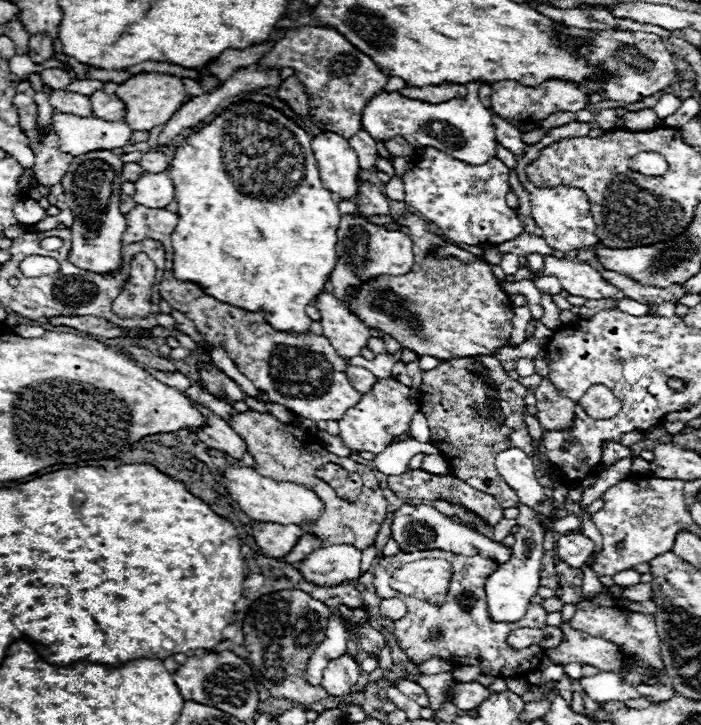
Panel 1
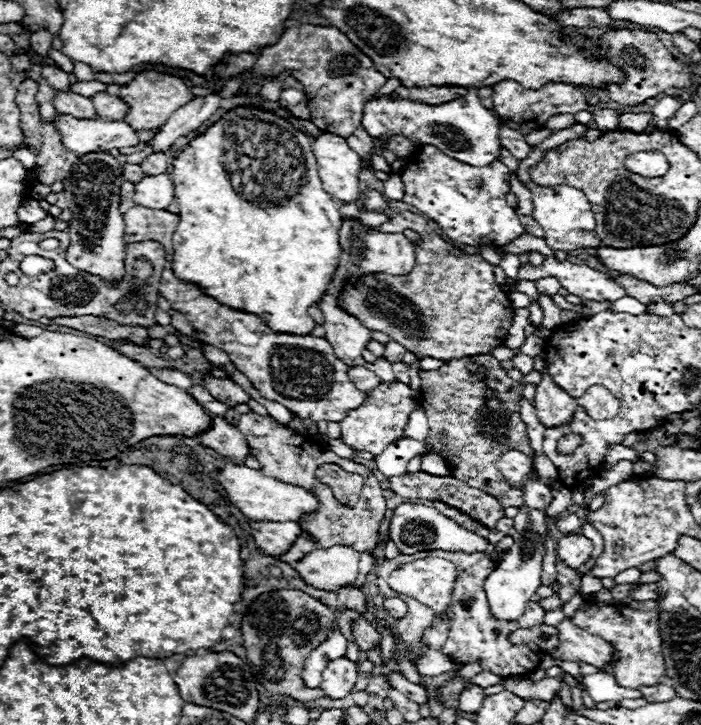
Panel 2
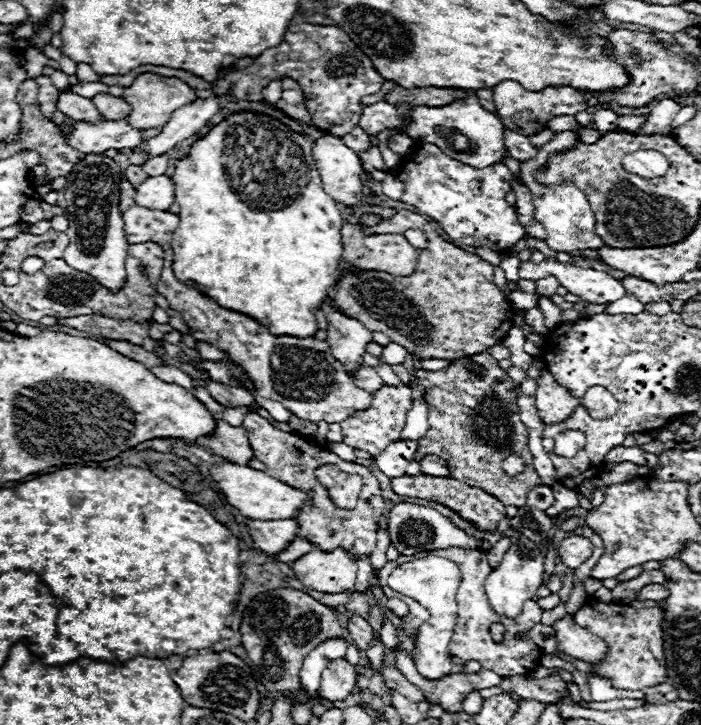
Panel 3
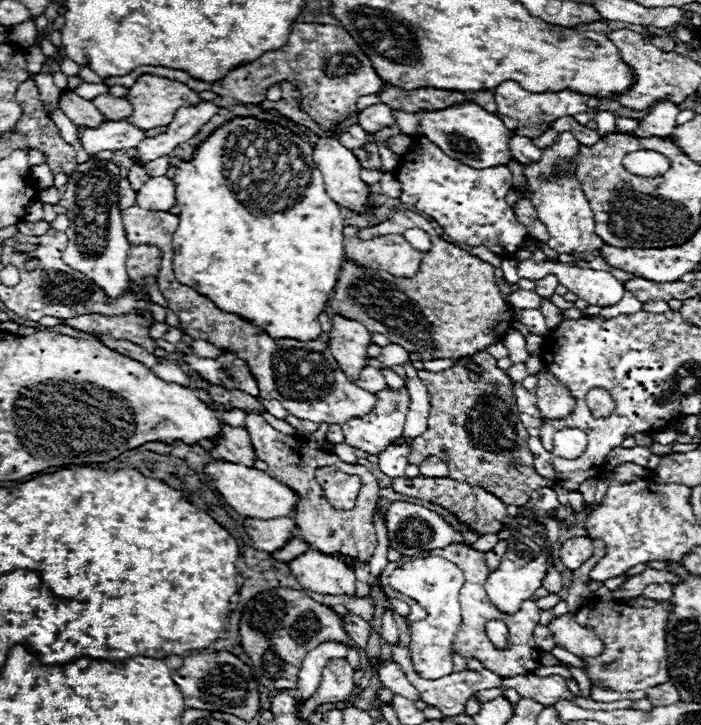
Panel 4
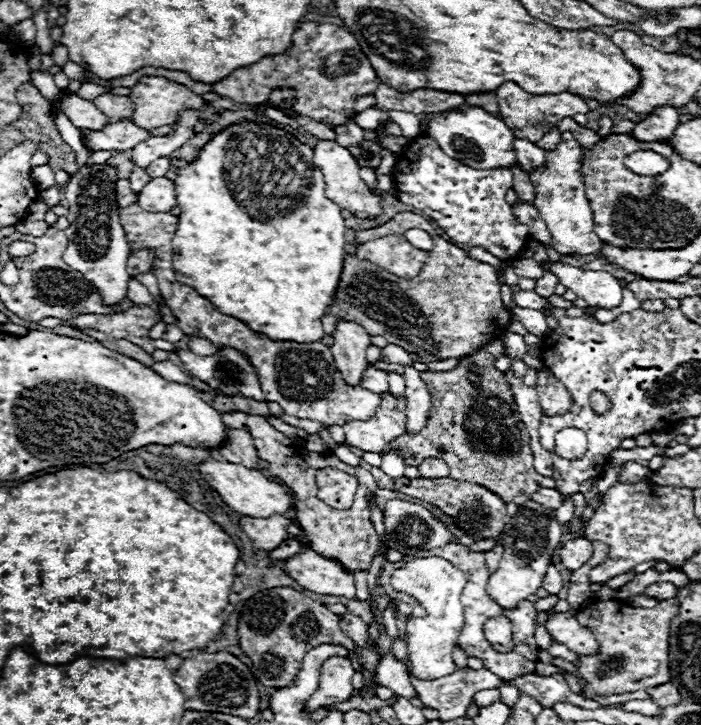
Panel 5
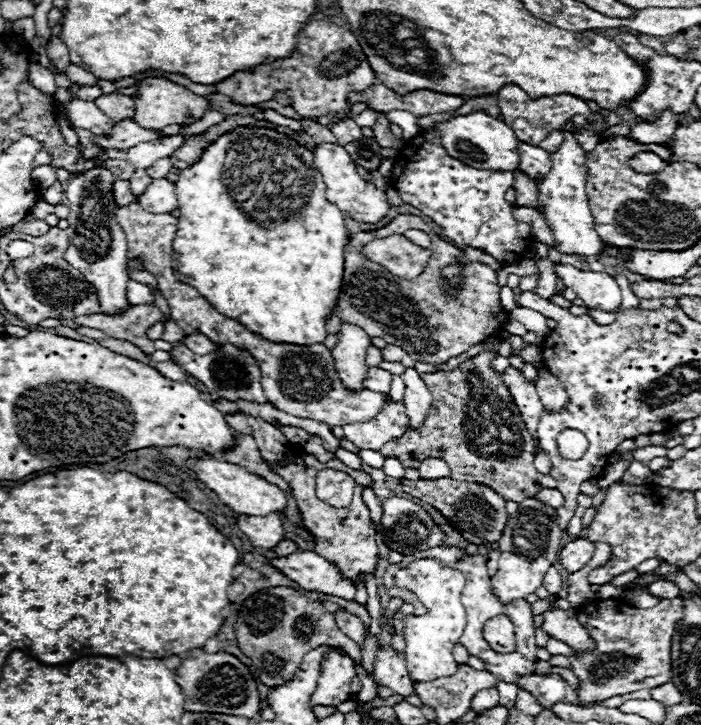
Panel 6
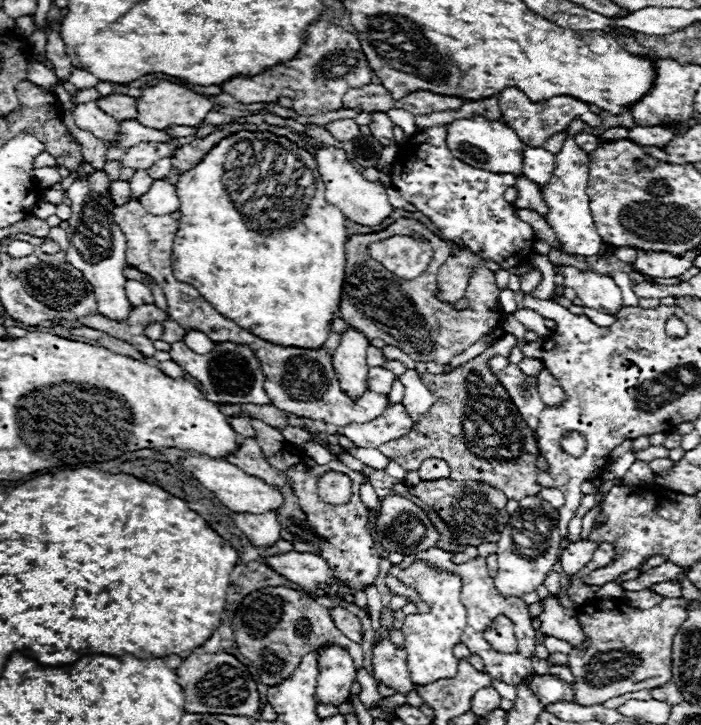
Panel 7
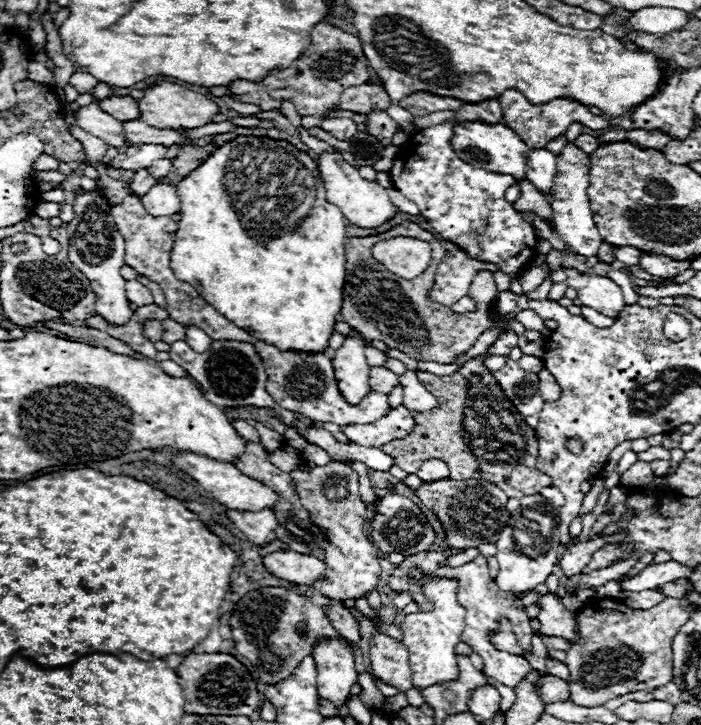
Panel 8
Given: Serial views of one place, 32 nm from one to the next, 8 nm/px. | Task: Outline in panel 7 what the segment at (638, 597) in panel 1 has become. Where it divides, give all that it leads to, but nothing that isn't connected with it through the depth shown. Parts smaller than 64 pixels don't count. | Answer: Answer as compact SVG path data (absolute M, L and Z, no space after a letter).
M662 582L662 584L656 584L652 588L652 592L664 596L664 598L680 598L682 596L682 584L680 582Z

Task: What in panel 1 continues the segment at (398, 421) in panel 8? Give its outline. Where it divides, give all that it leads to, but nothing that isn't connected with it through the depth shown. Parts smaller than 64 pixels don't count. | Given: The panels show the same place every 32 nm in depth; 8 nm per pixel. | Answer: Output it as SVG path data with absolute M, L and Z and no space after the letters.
M378 380L378 384L366 392L358 406L350 408L340 424L342 442L356 452L372 452L380 454L394 436L400 436L408 430L412 414L418 410L418 404L412 400L412 390L396 380Z

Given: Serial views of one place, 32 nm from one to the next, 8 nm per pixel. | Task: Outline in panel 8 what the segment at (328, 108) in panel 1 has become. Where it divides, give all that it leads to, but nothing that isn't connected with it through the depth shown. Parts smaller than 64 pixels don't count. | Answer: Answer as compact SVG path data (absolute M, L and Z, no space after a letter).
M320 22L312 30L312 46L290 68L278 70L278 72L274 70L260 84L254 84L248 80L236 80L234 84L228 86L228 90L234 92L238 102L256 104L260 106L262 112L278 110L282 106L282 100L290 100L294 102L298 114L318 116L332 110L334 104L338 104L338 96L342 94L344 88L366 84L368 76L370 76L370 68L362 52L360 40L340 28L330 26L328 22Z

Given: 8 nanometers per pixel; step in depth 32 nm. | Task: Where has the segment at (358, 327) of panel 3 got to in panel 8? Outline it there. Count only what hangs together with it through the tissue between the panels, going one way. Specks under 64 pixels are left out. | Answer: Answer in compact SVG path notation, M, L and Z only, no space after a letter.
M346 336L342 348L336 350L334 358L334 376L340 388L340 394L348 404L358 404L370 392L368 372L370 366L364 356L364 342L354 336Z

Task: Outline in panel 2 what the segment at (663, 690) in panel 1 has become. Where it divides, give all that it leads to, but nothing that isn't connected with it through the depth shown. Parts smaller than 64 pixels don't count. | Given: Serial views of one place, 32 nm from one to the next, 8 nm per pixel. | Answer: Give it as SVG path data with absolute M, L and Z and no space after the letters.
M656 684L656 686L644 686L640 688L640 692L644 694L644 698L648 702L668 702L672 698L676 698L676 690L668 684Z

